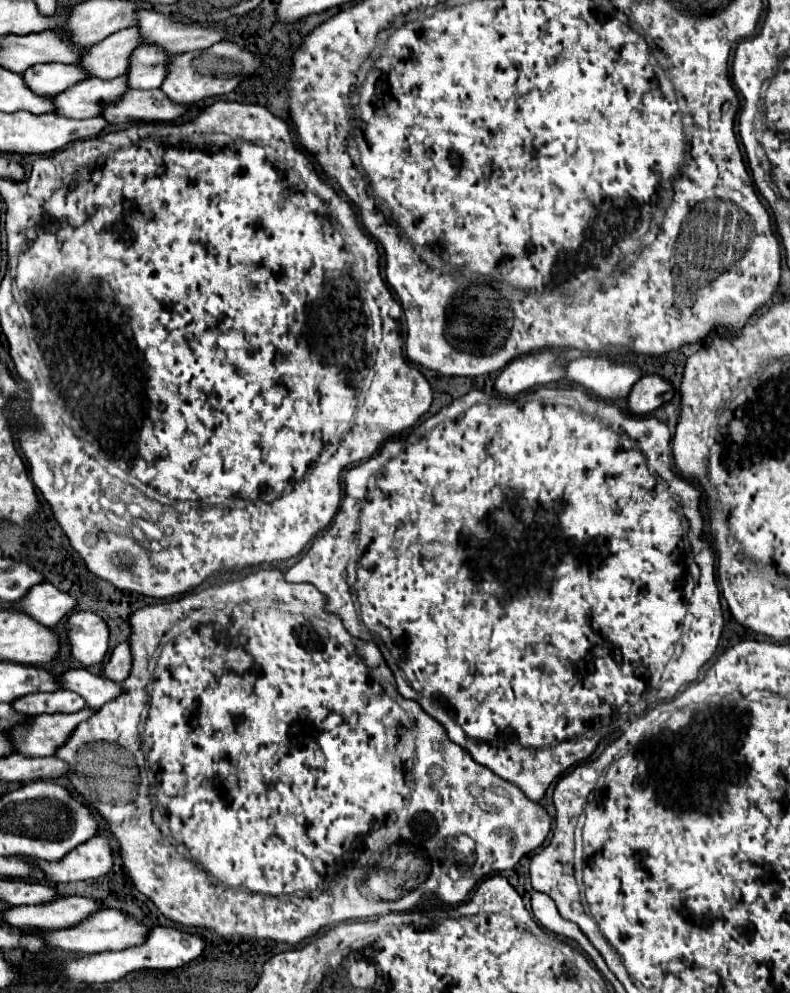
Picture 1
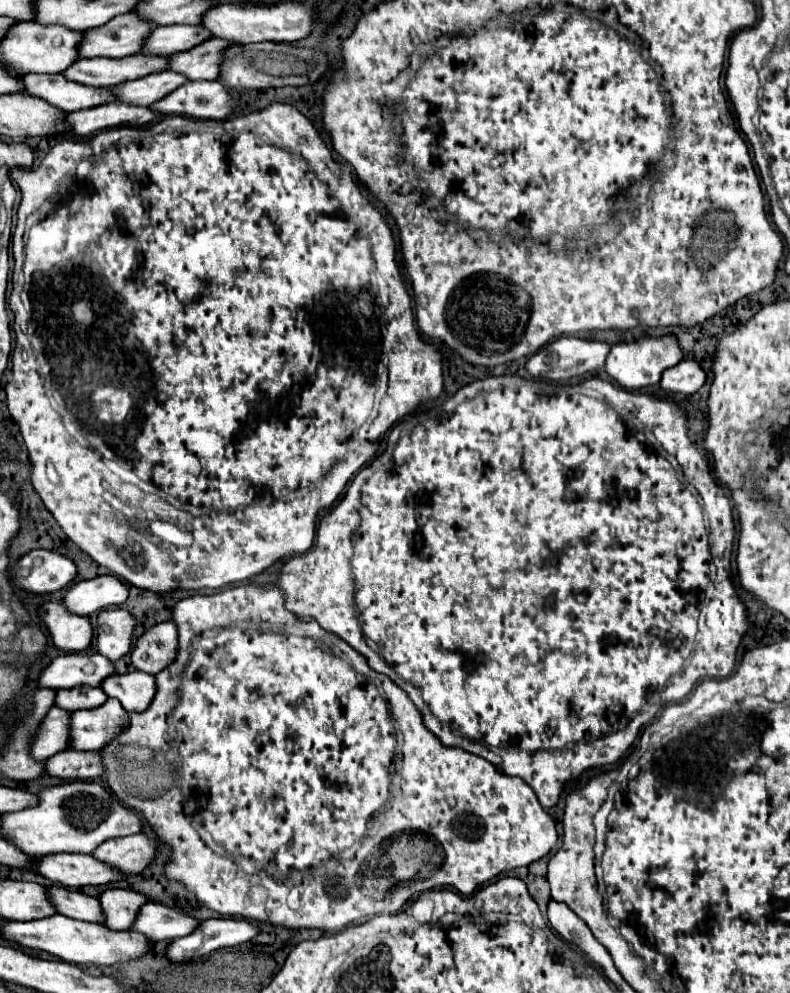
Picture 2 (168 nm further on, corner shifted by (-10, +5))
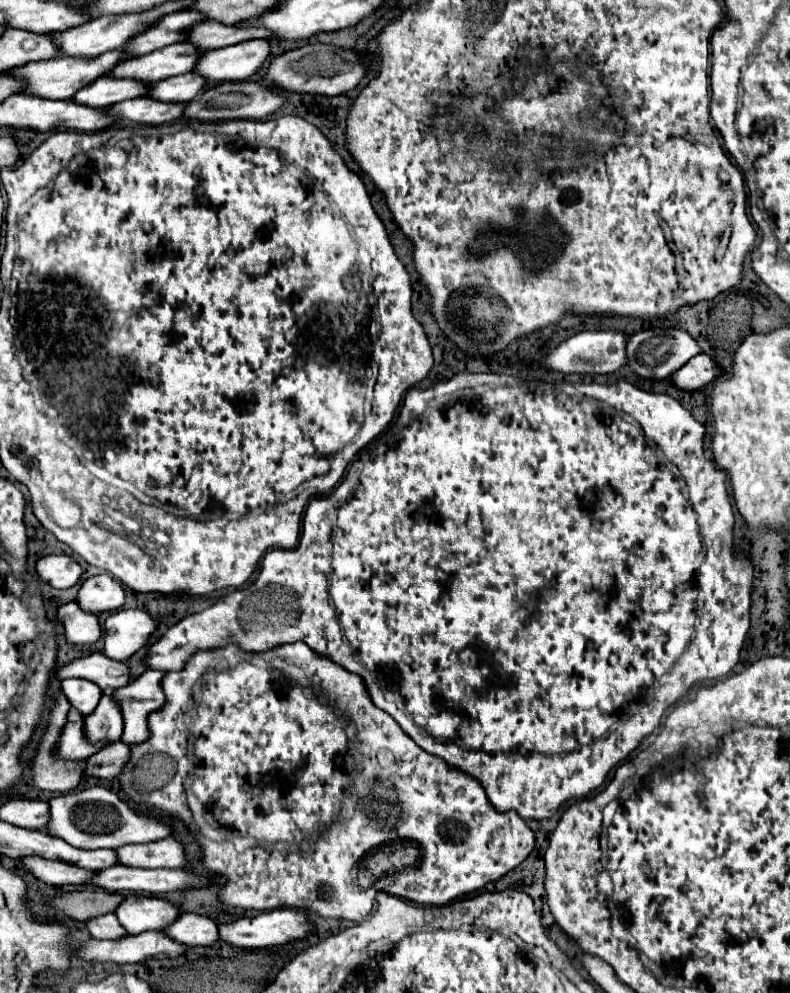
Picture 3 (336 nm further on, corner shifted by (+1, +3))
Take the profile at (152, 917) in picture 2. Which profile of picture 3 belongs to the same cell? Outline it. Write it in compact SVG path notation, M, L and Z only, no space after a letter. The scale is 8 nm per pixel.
M183 913L175 921L171 921L163 933L173 941L183 945L211 945L217 937L217 923L209 917L201 917L195 913Z

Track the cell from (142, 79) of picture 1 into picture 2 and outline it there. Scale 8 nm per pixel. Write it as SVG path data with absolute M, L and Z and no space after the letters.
M208 39L190 51L182 51L170 57L170 69L186 75L190 81L204 79L214 81L220 77L222 55L234 43L226 43L226 39Z

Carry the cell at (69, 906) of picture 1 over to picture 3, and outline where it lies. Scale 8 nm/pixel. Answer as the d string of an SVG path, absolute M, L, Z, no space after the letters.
M127 895L115 909L115 917L129 935L137 935L143 931L159 931L179 913L181 911L169 901L145 895Z

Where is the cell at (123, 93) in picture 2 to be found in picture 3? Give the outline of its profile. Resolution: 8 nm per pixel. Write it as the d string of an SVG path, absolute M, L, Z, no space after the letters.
M185 73L185 75L175 75L163 81L157 81L151 85L151 93L147 93L149 99L155 101L163 101L163 103L187 103L191 101L191 97L195 97L195 93L205 85L207 81L203 77L199 77L197 73Z

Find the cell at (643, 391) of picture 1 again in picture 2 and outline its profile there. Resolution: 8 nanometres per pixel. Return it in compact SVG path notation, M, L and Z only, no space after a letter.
M684 359L678 365L670 367L664 371L660 387L664 391L672 391L672 393L696 393L704 383L706 383L708 375L706 371L700 367L698 361L690 361Z

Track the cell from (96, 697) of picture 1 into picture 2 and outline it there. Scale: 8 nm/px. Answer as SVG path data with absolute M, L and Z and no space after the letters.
M126 673L126 675L112 675L102 683L102 689L108 697L114 697L122 703L128 713L146 711L156 695L154 675L150 673Z

